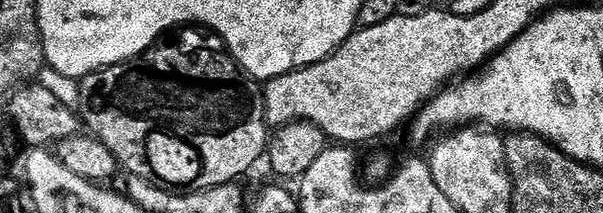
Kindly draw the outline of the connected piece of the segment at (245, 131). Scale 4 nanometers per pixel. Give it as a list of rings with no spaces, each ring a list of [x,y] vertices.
[[[185,25],[173,30],[171,33],[157,39],[137,59],[129,59],[126,63],[119,63],[113,67],[104,67],[100,71],[85,75],[83,79],[79,80],[79,85],[80,106],[78,115],[82,120],[83,126],[96,138],[100,139],[102,145],[106,145],[106,149],[110,149],[110,153],[114,153],[114,157],[119,161],[121,168],[125,172],[128,171],[127,174],[129,176],[142,181],[150,181],[150,185],[154,185],[163,191],[183,193],[185,191],[214,189],[218,185],[236,183],[259,159],[261,162],[265,158],[268,150],[270,128],[268,126],[268,118],[264,112],[264,96],[261,84],[249,77],[244,68],[232,58],[232,54],[225,47],[220,36],[212,34],[207,29],[201,29],[199,26]]]

